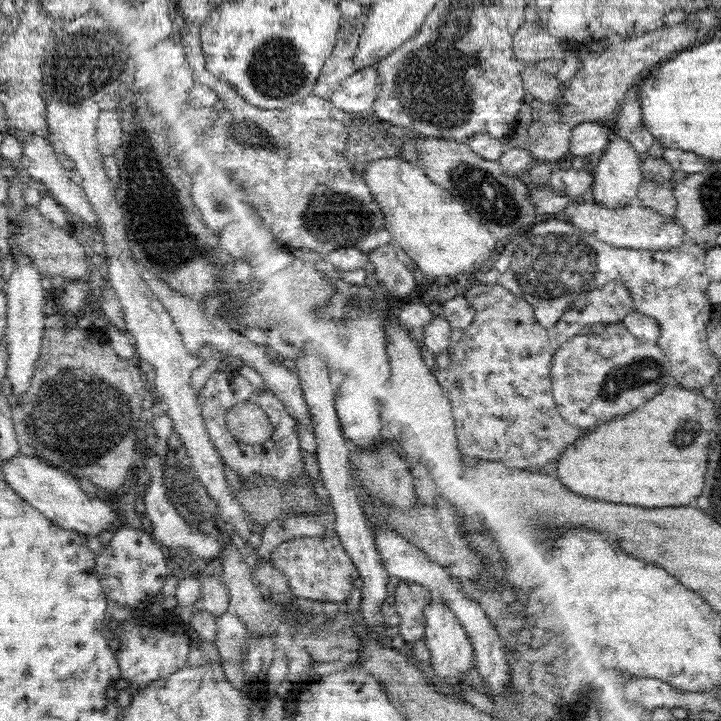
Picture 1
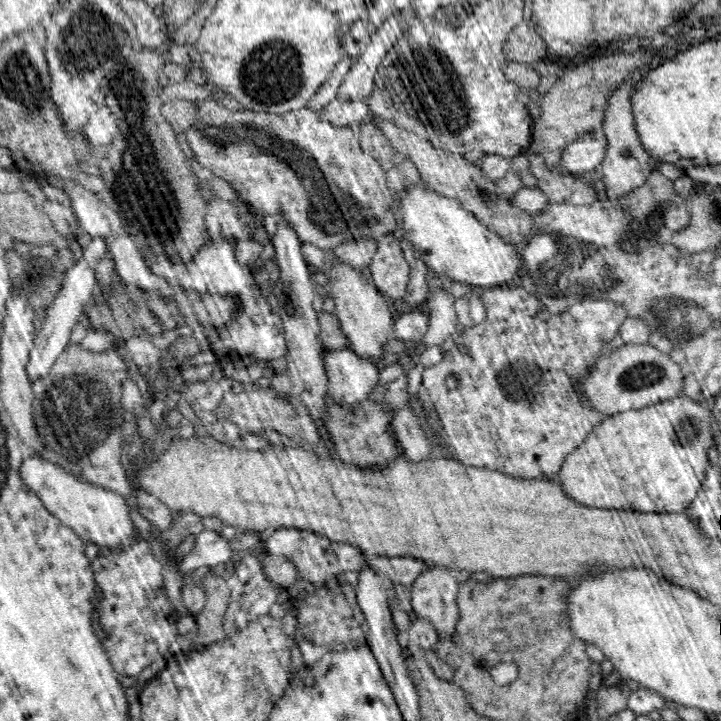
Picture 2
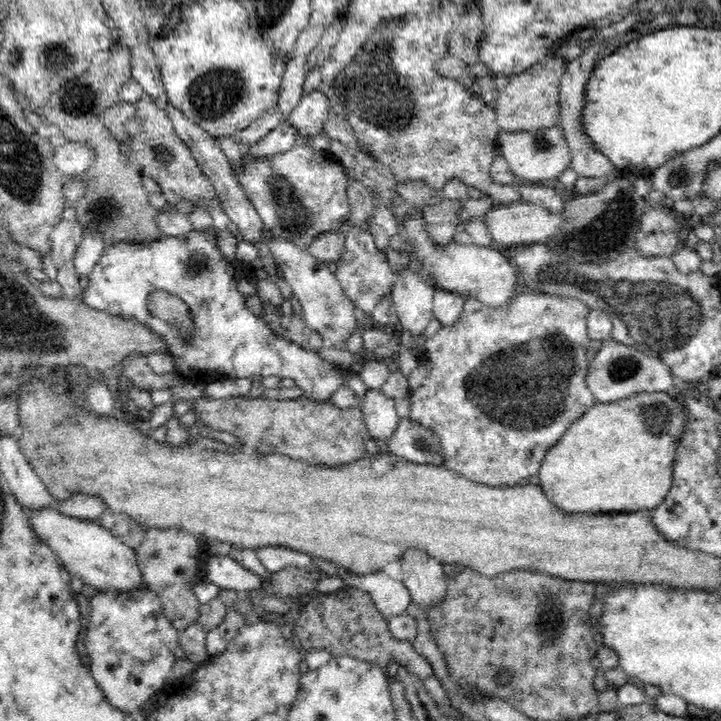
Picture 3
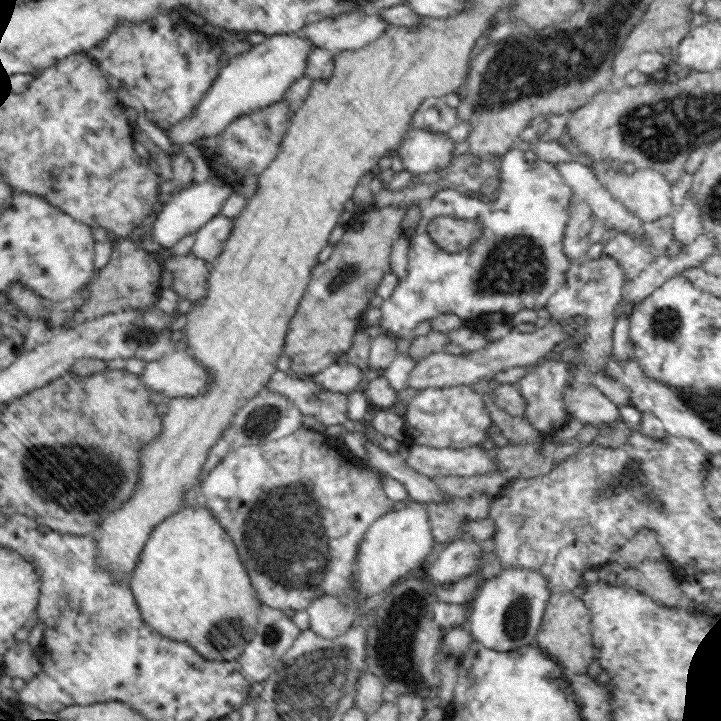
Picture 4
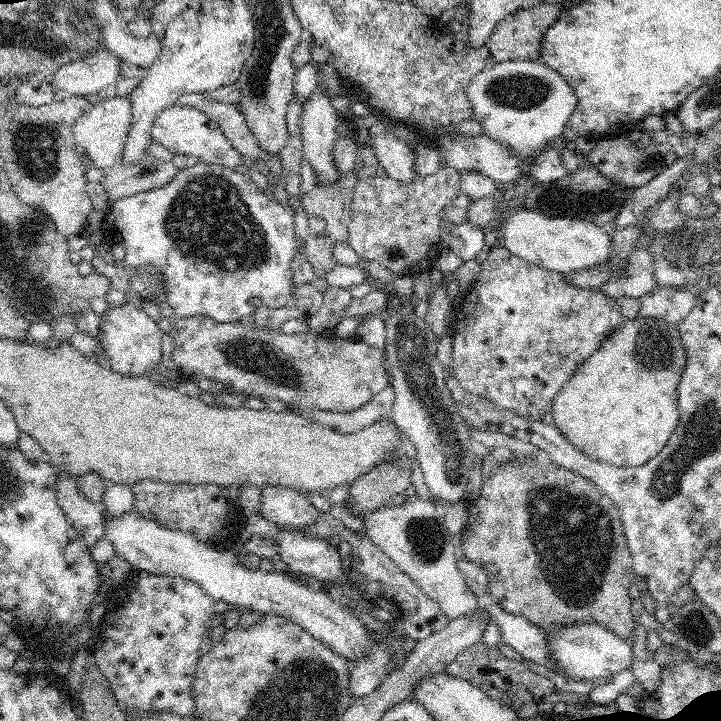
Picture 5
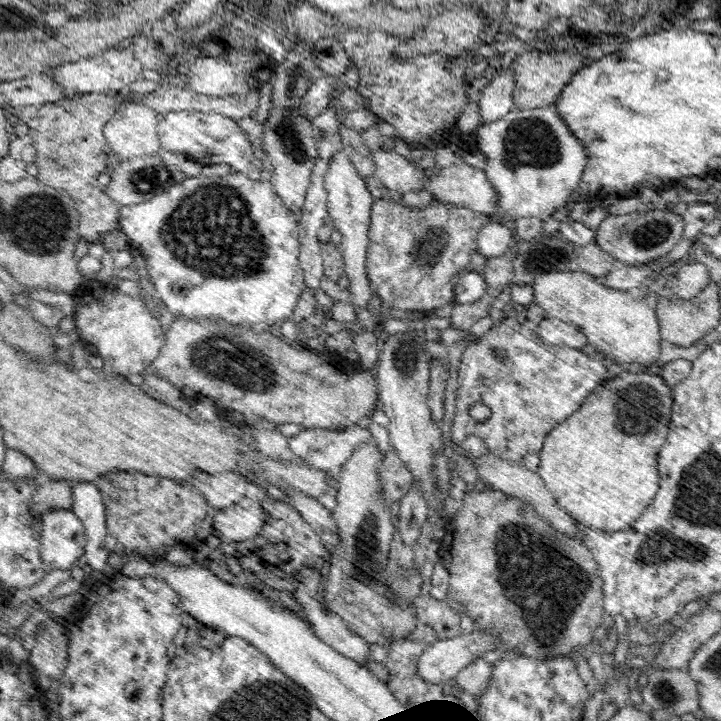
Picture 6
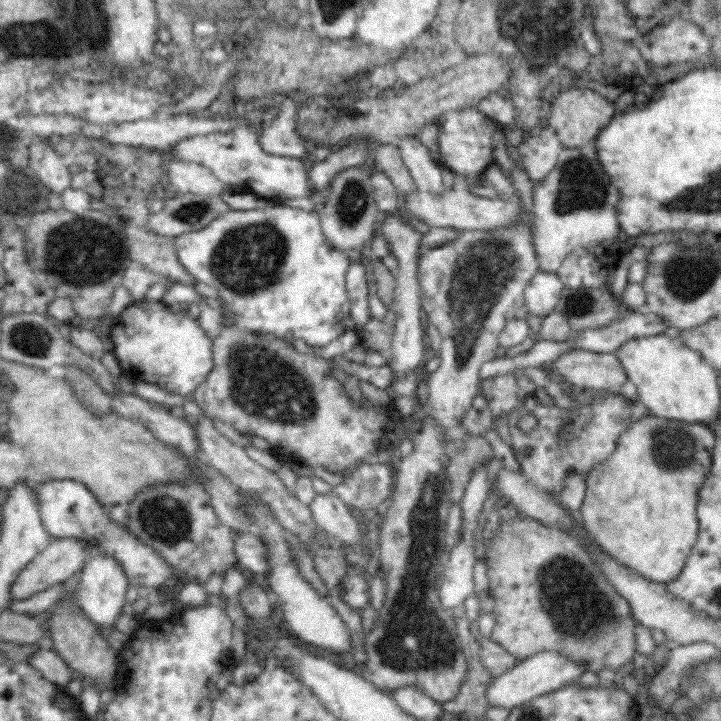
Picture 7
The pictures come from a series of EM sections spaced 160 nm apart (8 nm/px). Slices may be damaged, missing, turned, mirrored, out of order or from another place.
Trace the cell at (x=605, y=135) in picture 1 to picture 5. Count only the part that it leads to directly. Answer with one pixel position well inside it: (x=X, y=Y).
(x=523, y=104)

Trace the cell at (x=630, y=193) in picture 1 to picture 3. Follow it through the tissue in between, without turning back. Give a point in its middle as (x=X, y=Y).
(x=586, y=160)

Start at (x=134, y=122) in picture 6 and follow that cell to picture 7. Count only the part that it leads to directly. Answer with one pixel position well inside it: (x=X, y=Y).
(x=189, y=178)

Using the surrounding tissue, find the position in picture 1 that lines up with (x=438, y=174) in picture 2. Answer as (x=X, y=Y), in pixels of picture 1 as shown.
(x=433, y=167)

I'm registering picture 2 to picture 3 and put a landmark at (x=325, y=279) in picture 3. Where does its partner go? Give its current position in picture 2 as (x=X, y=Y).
(x=354, y=264)

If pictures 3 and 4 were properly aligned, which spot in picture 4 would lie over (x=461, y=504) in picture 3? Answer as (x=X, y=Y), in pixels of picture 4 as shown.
(x=198, y=434)

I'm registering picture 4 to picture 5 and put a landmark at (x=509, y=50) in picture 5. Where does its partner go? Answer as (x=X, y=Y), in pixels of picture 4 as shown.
(x=564, y=603)

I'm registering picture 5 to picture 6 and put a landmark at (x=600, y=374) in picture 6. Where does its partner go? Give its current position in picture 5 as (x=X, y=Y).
(x=601, y=317)

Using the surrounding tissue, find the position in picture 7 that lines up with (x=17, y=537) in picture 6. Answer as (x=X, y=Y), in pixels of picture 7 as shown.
(x=62, y=568)

